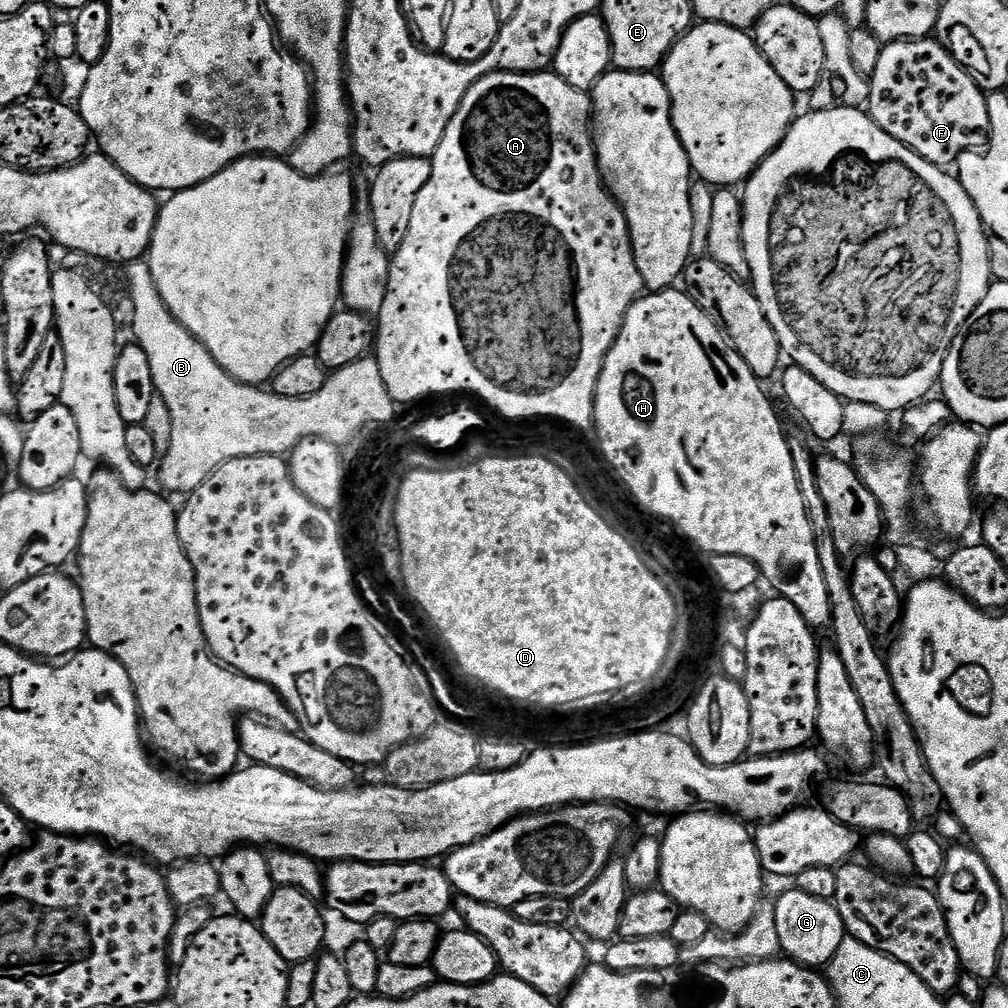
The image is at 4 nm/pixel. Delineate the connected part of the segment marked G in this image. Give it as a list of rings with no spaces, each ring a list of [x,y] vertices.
[[[789,890],[774,901],[774,907],[781,953],[787,959],[803,964],[806,968],[819,969],[821,966],[831,964],[834,954],[838,954],[838,946],[842,946],[846,935],[844,923],[835,903],[822,898],[814,898],[811,894]]]

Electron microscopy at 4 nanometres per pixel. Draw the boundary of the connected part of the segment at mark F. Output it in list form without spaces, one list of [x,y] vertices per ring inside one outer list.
[[[925,38],[923,40],[893,40],[884,44],[882,58],[878,58],[878,66],[870,78],[870,98],[866,105],[866,111],[868,115],[872,117],[875,124],[882,126],[882,130],[886,130],[886,134],[890,134],[890,138],[898,138],[898,142],[902,142],[902,146],[914,150],[922,158],[926,158],[926,162],[930,162],[934,166],[945,170],[951,169],[953,165],[955,165],[956,159],[962,154],[983,149],[985,145],[987,145],[988,135],[990,134],[988,96],[977,86],[969,72],[952,57],[951,52],[935,38]]]

